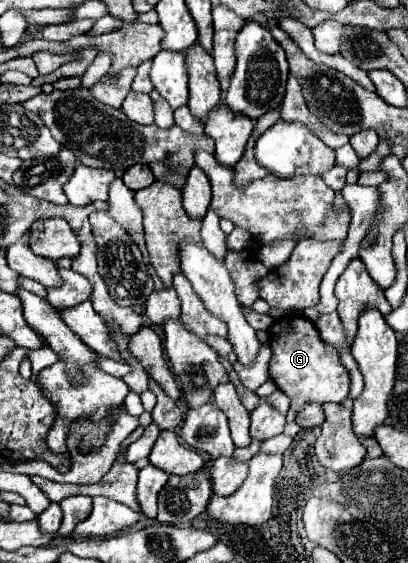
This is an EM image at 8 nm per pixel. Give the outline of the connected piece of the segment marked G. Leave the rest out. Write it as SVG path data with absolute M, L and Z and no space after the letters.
M305 316L275 320L269 328L269 346L273 352L269 362L271 380L291 398L291 408L297 412L295 422L301 428L321 426L325 420L321 406L325 402L343 402L349 394L349 374L341 364L339 350L327 346L327 342L319 338L315 324Z

